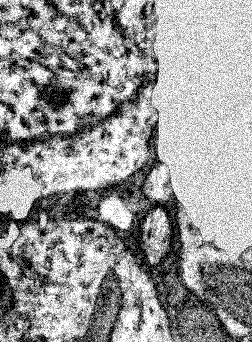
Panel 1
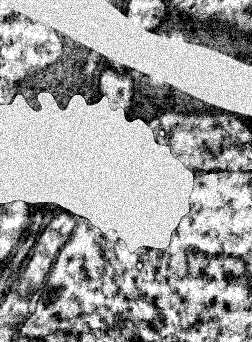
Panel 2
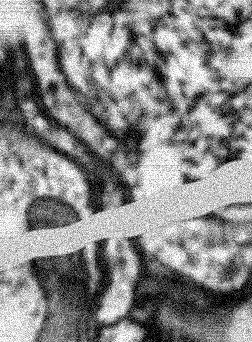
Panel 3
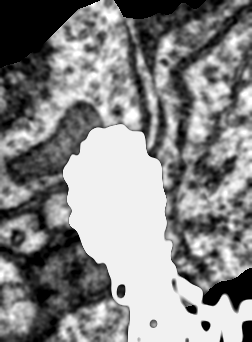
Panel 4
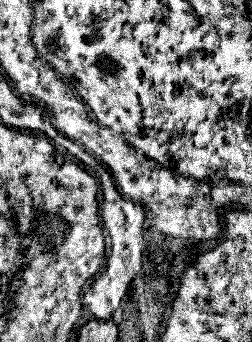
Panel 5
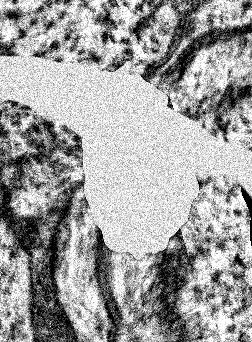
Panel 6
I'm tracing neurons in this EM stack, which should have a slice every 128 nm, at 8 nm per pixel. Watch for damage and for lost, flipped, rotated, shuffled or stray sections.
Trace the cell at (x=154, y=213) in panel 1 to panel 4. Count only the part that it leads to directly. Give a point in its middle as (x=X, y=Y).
(x=22, y=234)

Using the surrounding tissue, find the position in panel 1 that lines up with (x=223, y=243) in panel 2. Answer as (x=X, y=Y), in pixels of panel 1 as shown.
(x=42, y=65)

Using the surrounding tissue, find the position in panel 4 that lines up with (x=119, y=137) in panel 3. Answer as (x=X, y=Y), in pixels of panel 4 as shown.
(x=203, y=153)

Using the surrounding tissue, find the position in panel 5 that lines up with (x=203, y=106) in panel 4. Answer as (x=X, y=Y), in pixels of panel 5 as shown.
(x=55, y=107)

